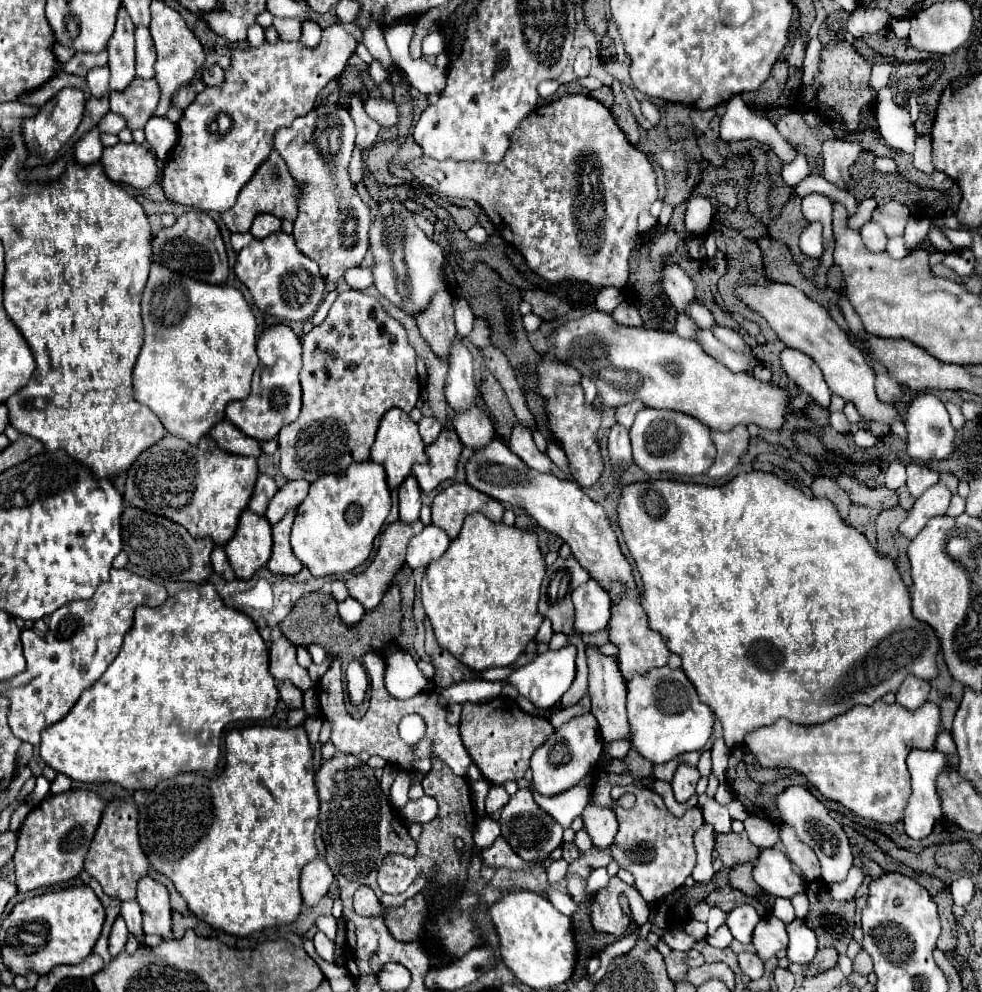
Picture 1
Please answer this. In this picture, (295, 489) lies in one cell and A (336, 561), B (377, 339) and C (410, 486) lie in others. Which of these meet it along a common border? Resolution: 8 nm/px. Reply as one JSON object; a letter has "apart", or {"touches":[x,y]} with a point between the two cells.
{"A":{"touches":[304,498]},"B":{"touches":[300,479]},"C":"apart"}

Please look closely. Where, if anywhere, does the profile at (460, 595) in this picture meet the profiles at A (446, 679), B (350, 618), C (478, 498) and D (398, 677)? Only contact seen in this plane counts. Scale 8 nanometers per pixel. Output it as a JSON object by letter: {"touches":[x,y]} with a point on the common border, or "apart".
{"A":{"touches":[441,646]},"B":"apart","C":{"touches":[474,512]},"D":"apart"}

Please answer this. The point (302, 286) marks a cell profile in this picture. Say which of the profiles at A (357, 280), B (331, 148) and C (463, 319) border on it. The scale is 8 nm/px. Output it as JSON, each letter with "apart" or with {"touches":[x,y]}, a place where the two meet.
{"A":"apart","B":{"touches":[309,257]},"C":"apart"}

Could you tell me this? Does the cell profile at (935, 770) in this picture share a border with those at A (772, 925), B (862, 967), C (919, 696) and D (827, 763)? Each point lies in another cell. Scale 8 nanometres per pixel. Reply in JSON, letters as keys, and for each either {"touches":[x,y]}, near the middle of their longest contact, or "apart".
{"A":"apart","B":"apart","C":"apart","D":{"touches":[910,775]}}

